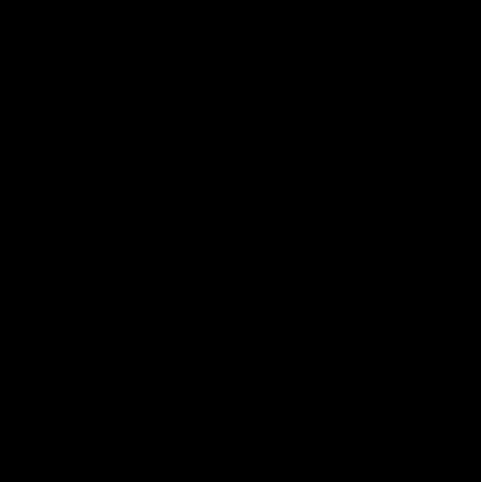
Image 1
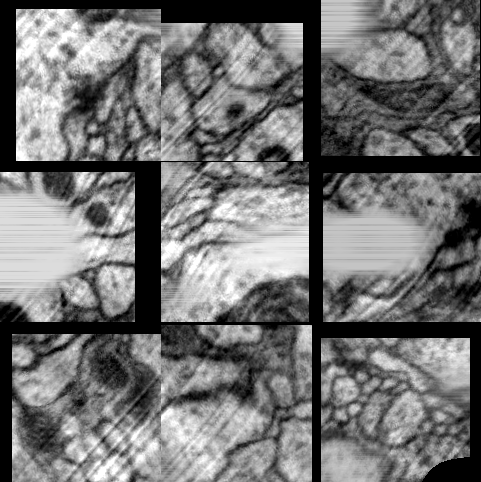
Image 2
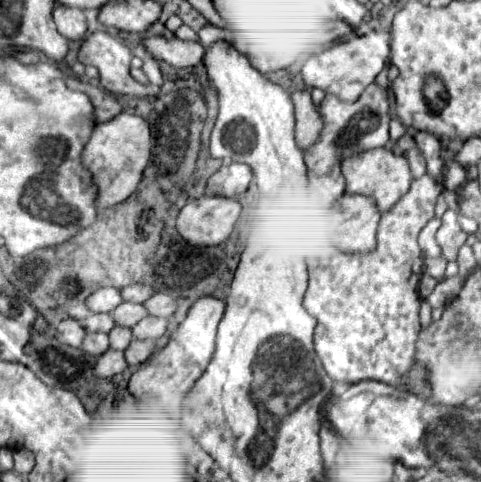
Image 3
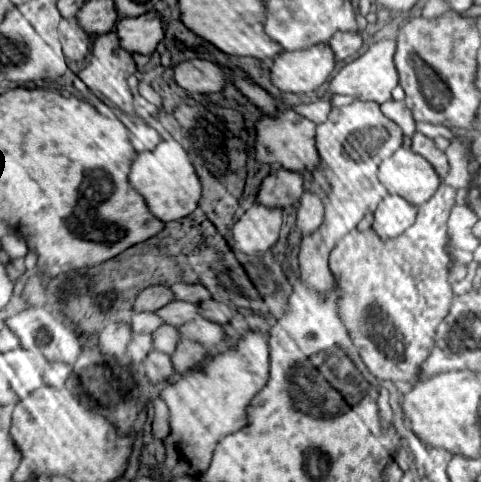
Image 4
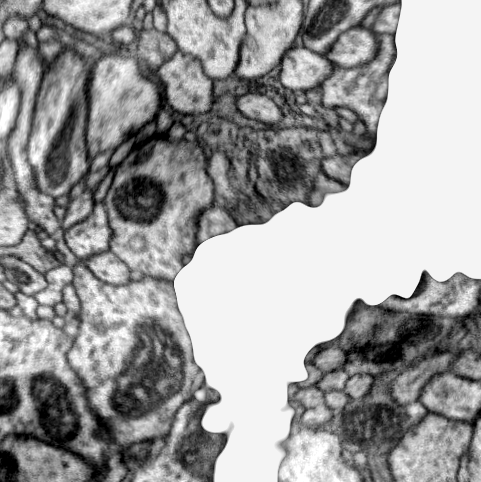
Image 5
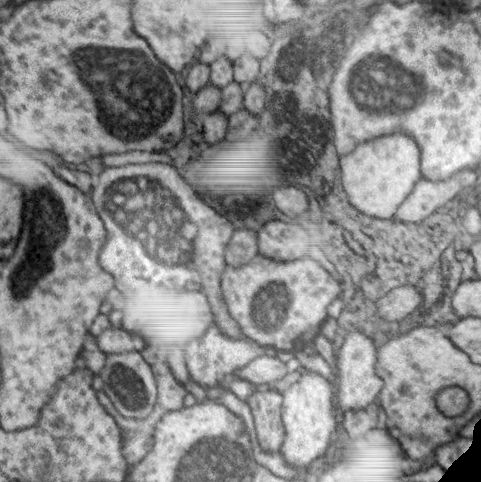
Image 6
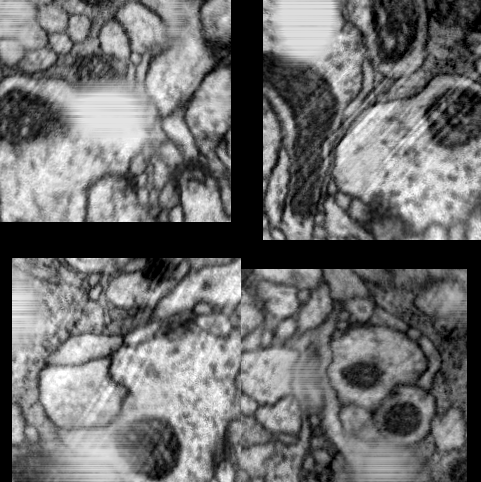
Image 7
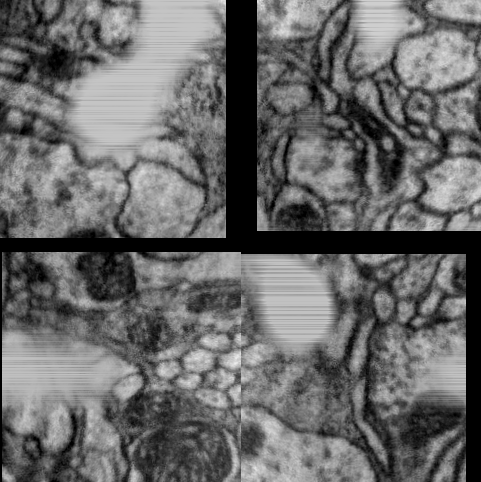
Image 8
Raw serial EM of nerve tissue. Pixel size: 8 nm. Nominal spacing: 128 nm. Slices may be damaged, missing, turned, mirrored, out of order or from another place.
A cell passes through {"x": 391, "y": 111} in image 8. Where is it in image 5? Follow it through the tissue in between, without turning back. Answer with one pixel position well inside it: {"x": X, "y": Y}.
{"x": 79, "y": 208}

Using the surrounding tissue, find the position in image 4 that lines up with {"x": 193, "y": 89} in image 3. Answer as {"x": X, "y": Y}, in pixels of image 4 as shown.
{"x": 209, "y": 114}

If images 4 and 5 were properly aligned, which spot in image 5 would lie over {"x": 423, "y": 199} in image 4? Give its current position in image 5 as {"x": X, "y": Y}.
{"x": 90, "y": 260}

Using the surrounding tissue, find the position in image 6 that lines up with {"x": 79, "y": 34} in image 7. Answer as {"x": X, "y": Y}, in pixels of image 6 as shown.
{"x": 249, "y": 51}

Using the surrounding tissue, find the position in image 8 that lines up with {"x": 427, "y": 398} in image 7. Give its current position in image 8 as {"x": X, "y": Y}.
{"x": 270, "y": 203}

